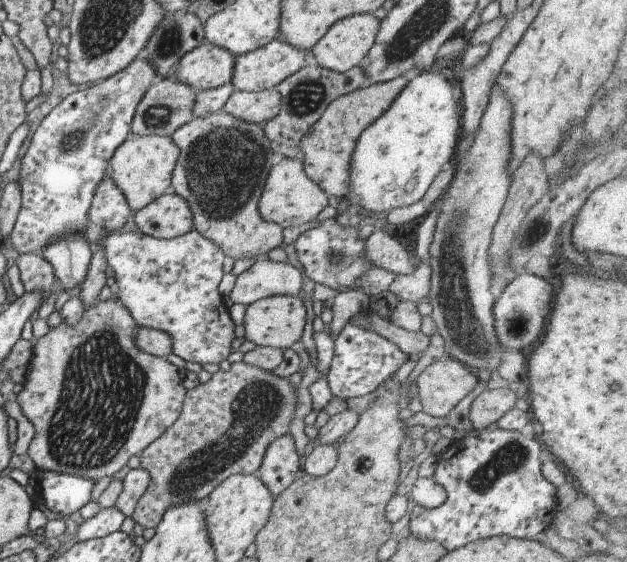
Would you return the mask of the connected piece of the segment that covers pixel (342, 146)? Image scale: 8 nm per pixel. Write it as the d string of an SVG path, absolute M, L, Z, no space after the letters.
M412 69L387 83L369 82L361 89L333 100L323 115L313 121L312 130L302 139L299 146L303 154L301 162L305 173L320 190L338 199L348 194L351 183L351 158L360 134L390 108L405 86L421 72L421 69Z

